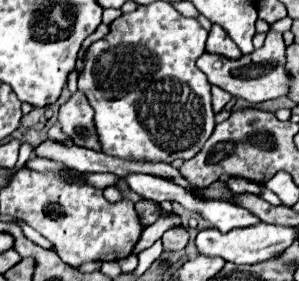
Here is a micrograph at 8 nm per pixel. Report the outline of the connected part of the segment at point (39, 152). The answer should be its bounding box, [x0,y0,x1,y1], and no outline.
[34,142,198,198]

